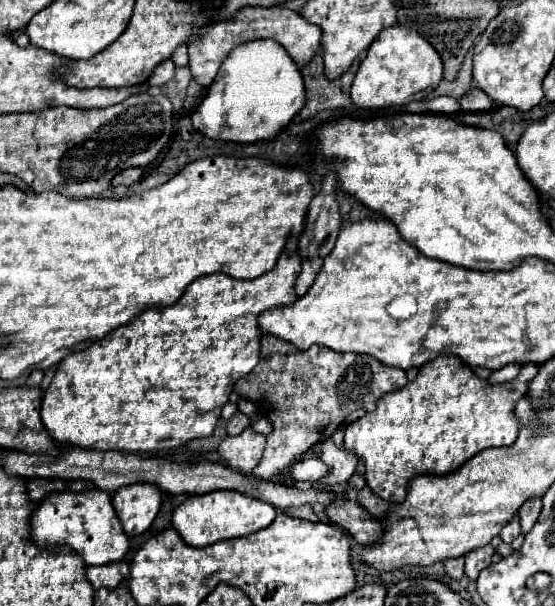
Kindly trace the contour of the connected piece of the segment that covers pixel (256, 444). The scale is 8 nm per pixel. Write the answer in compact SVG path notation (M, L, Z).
M246 427L240 435L226 437L220 443L218 453L234 471L248 475L258 465L264 445L266 445L266 437L256 433L252 427Z

